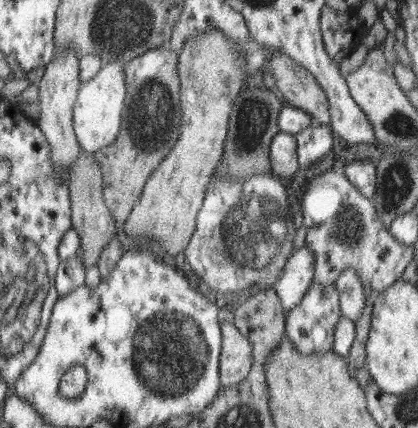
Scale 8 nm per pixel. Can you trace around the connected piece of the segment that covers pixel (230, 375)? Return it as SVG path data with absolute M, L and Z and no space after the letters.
M229 320L222 322L222 355L218 362L219 375L226 387L242 382L253 366L250 340Z

